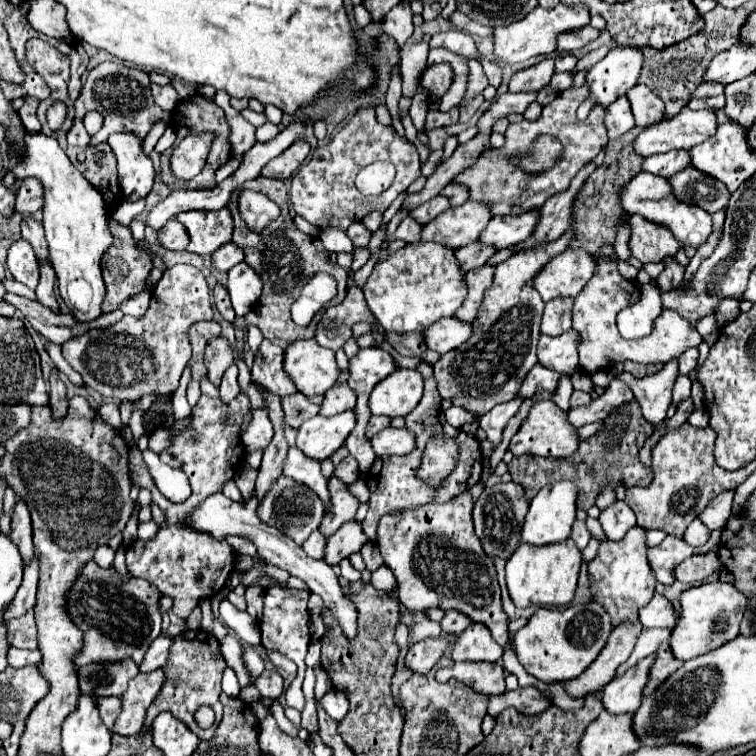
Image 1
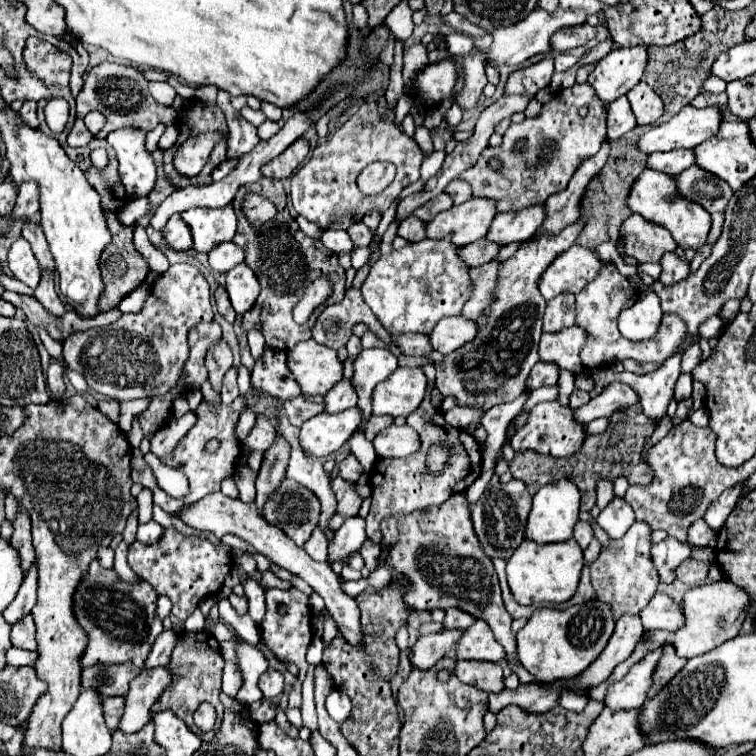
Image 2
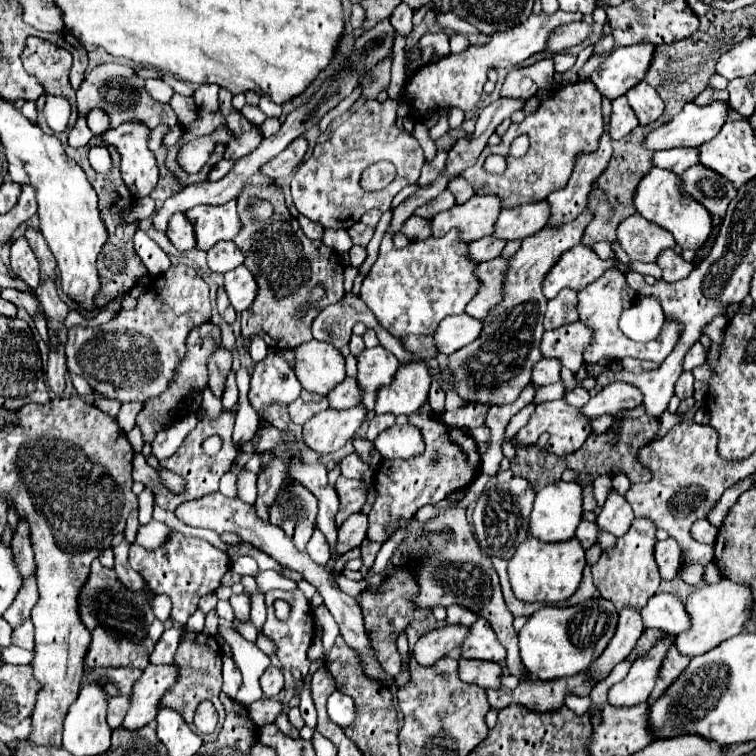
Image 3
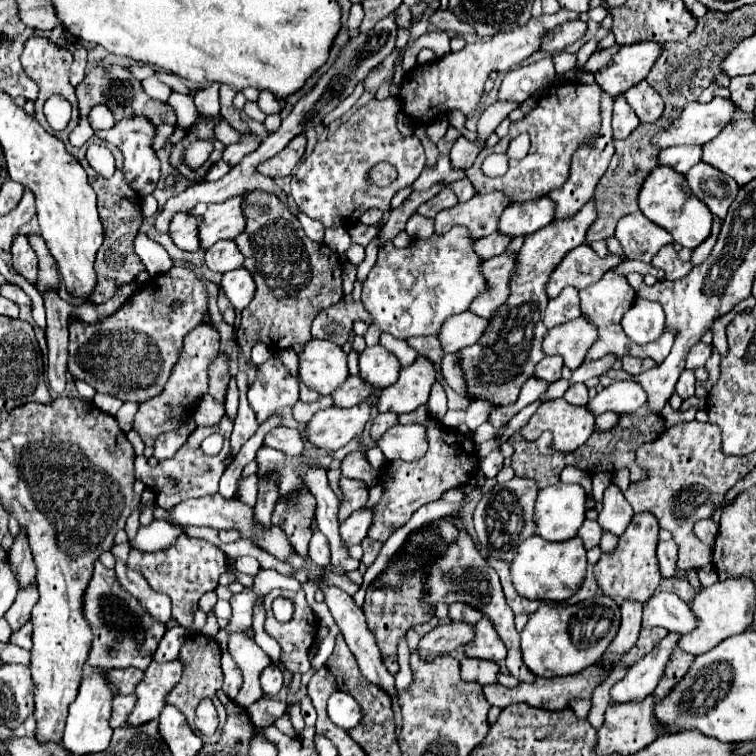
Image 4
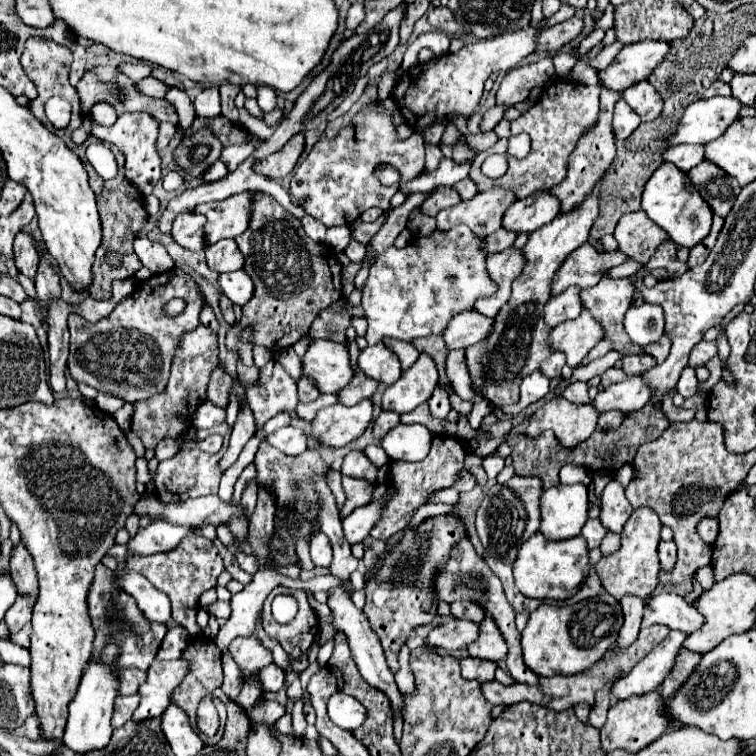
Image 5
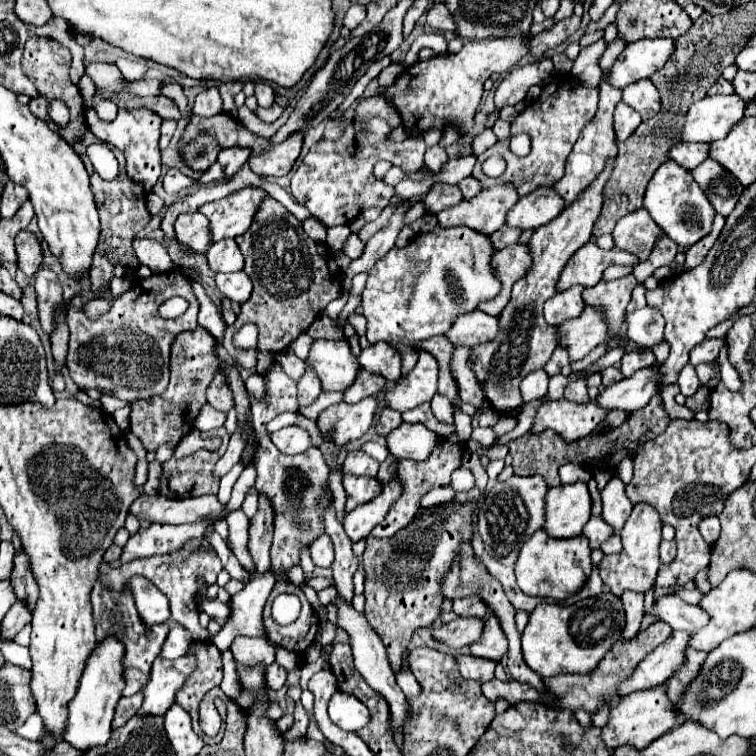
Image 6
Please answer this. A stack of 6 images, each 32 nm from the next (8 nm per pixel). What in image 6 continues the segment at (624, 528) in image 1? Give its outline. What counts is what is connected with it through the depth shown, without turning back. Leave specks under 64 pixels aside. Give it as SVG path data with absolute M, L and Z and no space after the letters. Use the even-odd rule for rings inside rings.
M614 476L606 484L606 488L602 490L600 496L602 496L602 520L606 524L610 524L614 532L620 532L632 512L632 504L626 498L622 480L618 476Z

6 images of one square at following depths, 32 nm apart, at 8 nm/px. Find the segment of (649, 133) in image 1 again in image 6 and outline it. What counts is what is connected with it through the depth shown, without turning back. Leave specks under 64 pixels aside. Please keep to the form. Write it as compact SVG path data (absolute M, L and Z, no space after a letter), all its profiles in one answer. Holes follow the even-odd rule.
M736 94L706 96L686 112L686 122L678 136L680 142L714 142L724 138L730 128L744 118L746 104Z

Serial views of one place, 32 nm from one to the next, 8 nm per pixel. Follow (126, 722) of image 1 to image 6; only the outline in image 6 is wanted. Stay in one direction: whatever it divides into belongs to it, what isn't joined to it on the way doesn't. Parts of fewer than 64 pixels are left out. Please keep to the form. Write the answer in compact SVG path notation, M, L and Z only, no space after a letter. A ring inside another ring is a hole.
M190 656L178 660L156 658L150 678L140 690L144 694L144 702L136 716L162 716L174 704L174 694L190 676L190 670L194 670L194 658Z

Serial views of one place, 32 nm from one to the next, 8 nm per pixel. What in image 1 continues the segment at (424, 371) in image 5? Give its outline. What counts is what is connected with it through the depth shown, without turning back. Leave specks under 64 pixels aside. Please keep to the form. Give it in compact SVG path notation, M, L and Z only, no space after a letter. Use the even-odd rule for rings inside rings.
M398 368L390 376L386 376L378 386L374 386L368 408L372 414L384 416L406 416L422 398L422 374L416 370Z

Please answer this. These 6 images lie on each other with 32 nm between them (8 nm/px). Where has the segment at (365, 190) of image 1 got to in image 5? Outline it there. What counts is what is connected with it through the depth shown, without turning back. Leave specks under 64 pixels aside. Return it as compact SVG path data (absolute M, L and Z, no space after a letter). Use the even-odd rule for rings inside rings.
M391 165L386 166L379 172L375 171L374 174L385 186L390 186L390 184L394 184L394 182L398 182L398 180L400 180L400 174L398 174L398 170Z

